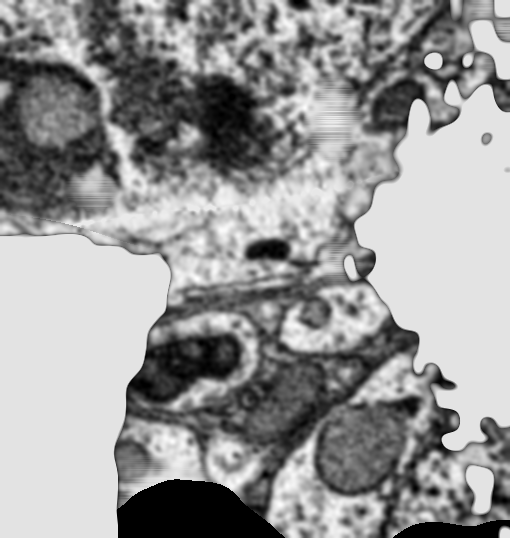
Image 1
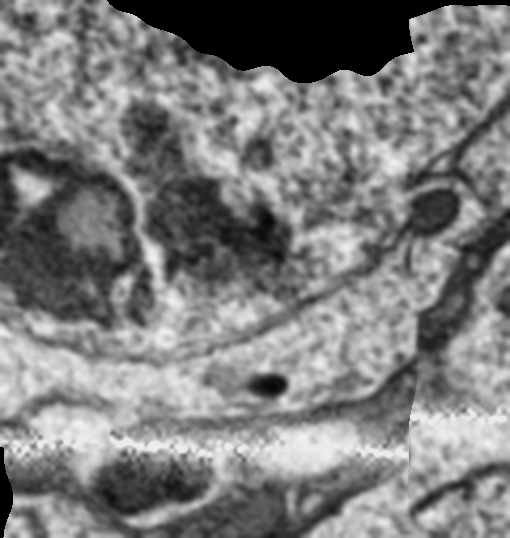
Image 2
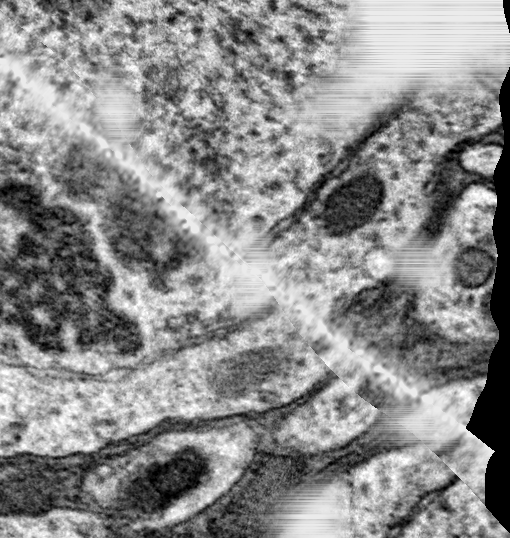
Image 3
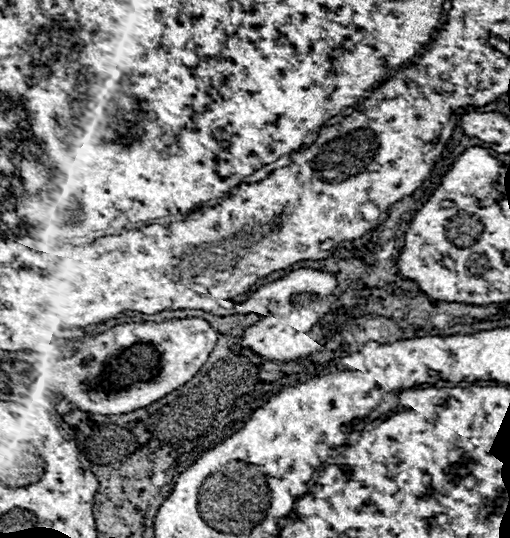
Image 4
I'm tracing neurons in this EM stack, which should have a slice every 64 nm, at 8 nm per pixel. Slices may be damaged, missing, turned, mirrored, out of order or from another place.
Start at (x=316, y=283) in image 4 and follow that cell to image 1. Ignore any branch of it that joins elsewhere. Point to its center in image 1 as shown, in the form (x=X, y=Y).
(x=337, y=318)

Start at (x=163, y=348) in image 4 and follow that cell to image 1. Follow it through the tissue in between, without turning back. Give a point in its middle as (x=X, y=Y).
(x=188, y=365)

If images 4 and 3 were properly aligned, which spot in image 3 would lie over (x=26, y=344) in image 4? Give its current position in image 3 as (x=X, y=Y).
(x=76, y=448)

